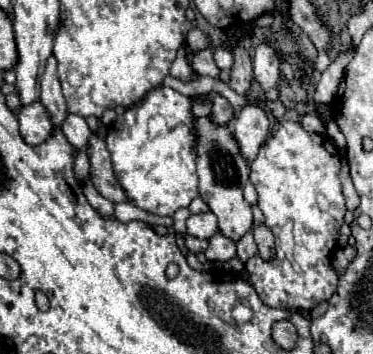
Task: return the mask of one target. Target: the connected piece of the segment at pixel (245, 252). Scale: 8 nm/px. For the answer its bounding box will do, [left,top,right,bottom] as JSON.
[238,232,258,262]

